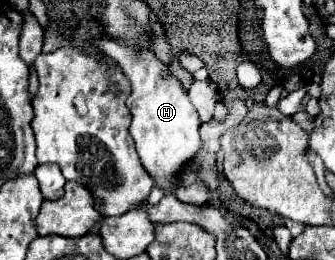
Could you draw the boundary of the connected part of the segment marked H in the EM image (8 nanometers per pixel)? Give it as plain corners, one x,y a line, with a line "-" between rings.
106,39
96,43
99,49
117,61
119,69
129,79
131,85
131,93
127,97
127,107
131,111
129,133
137,145
141,165
147,169
147,173
151,173
151,177
159,187
163,187
167,193
173,193
177,185
177,173
187,161
193,159
193,155
201,147
199,139
201,121
187,97
187,91
183,89
181,81
171,75
167,65
149,47
137,49
137,45
126,45

